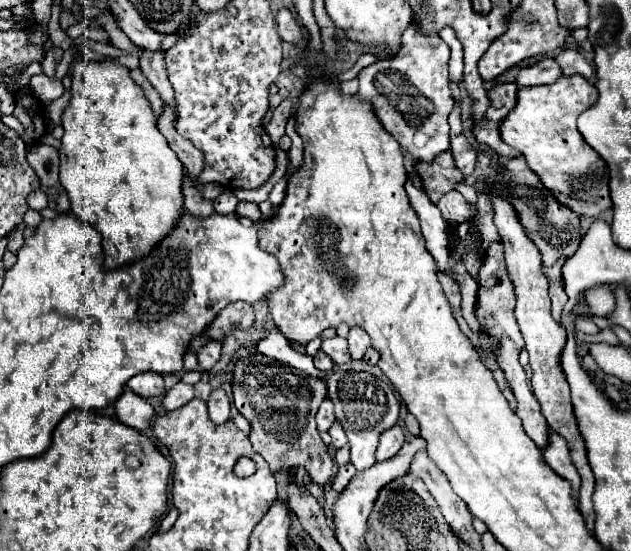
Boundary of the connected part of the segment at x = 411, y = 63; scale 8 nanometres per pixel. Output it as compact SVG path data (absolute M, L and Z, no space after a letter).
M410 26L402 34L404 46L402 50L388 60L378 60L366 68L360 70L358 82L360 88L354 94L354 98L370 102L374 106L374 114L380 120L382 128L388 130L400 148L408 152L418 162L432 162L440 152L446 152L450 148L450 136L448 136L448 116L454 108L454 96L448 86L448 60L450 60L450 48L440 36L422 36L414 26Z

